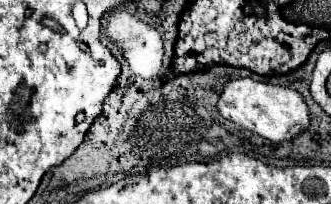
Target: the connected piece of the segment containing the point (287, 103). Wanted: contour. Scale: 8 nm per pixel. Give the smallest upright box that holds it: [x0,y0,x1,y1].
[216,77,310,143]

